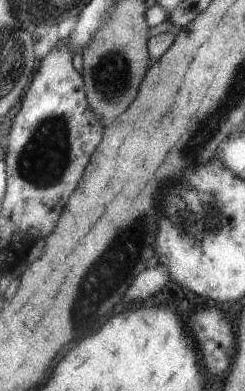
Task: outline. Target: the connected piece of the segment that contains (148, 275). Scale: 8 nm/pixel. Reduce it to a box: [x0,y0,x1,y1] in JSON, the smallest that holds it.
[128,262,171,300]

